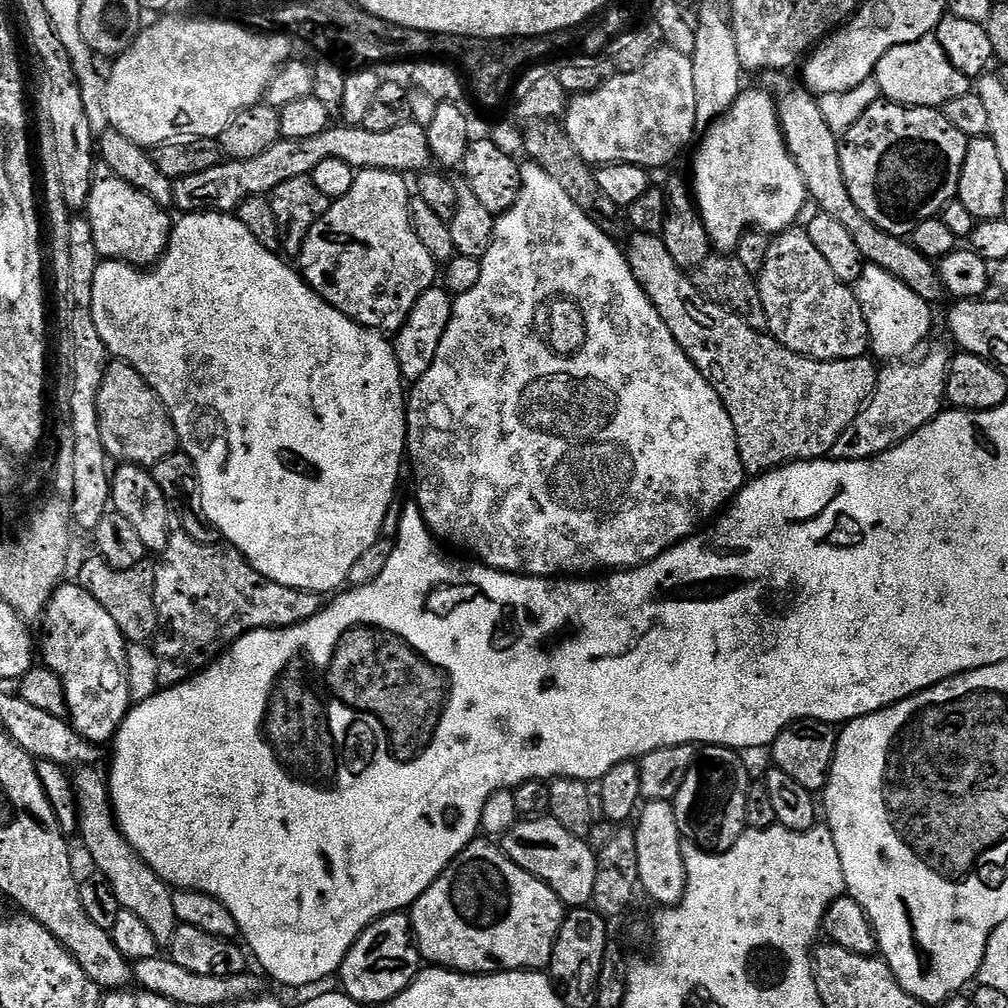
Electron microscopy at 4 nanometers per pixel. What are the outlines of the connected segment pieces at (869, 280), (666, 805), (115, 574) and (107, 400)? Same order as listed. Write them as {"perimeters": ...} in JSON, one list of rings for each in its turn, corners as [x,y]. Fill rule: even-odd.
{"perimeters":[[[[865,263],[862,274],[854,285],[854,291],[866,318],[868,342],[873,357],[881,356],[881,361],[884,362],[903,361],[911,357],[908,355],[931,334],[933,305],[918,298],[918,294],[914,294],[910,286],[894,278],[894,274]]],[[[669,800],[647,801],[637,815],[634,834],[641,891],[660,903],[661,907],[676,907],[685,894],[685,860],[681,852],[684,839],[678,830],[675,805]]],[[[103,558],[88,560],[80,568],[79,583],[110,613],[110,618],[118,622],[118,630],[125,641],[144,644],[156,634],[156,607],[154,606],[154,582],[156,570],[152,566],[141,566],[130,570],[111,568]]],[[[123,362],[109,363],[102,378],[101,388],[97,396],[98,427],[101,431],[102,445],[105,446],[107,455],[125,464],[137,464],[151,470],[158,462],[167,456],[177,455],[178,441],[176,431],[172,425],[170,414],[158,398],[158,394],[144,381],[144,376],[138,374],[129,364]]]]}

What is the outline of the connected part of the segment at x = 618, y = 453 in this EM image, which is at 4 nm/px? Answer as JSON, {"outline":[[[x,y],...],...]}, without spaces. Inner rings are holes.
{"outline":[[[521,163],[520,193],[508,212],[496,216],[492,245],[480,260],[478,283],[474,290],[466,290],[466,294],[453,299],[452,317],[446,326],[446,334],[442,334],[442,342],[438,342],[438,354],[434,354],[430,370],[415,381],[407,393],[406,456],[420,487],[416,492],[415,507],[428,523],[433,536],[445,545],[453,544],[469,552],[472,555],[469,557],[488,568],[545,578],[580,578],[601,570],[637,568],[658,558],[667,548],[681,544],[701,525],[711,521],[746,483],[744,464],[740,461],[734,426],[730,414],[726,414],[726,406],[680,349],[674,334],[670,334],[658,310],[654,310],[650,298],[646,298],[642,286],[638,286],[621,245],[619,248],[616,244],[619,243],[613,237],[607,236],[596,223],[586,218],[586,214],[582,214],[582,210],[578,210],[574,198],[570,198],[570,194],[566,194],[566,190],[542,170],[542,166]],[[548,292],[572,292],[572,296],[584,304],[584,312],[588,312],[588,348],[584,348],[576,360],[552,360],[552,356],[536,344],[536,336],[532,336],[532,308],[536,308]]]}

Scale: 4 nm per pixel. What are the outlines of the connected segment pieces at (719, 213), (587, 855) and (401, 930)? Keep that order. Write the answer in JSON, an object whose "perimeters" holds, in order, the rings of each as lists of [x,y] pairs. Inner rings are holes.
{"perimeters":[[[[756,88],[741,91],[729,112],[707,125],[705,132],[708,133],[699,137],[700,145],[699,140],[695,145],[690,187],[713,249],[720,254],[735,253],[738,242],[750,230],[759,229],[769,234],[787,232],[799,221],[796,219],[803,214],[804,203],[807,205],[810,200],[802,170],[798,170],[794,158],[788,153],[788,143],[784,141],[784,131],[780,128],[777,101],[769,93]]],[[[551,815],[520,818],[502,837],[504,853],[515,864],[522,866],[522,870],[546,882],[546,886],[550,886],[550,890],[554,890],[554,894],[558,894],[558,898],[569,909],[582,908],[592,903],[598,862],[597,849],[591,848],[588,843],[585,837],[570,834],[566,826],[558,826]]],[[[393,914],[372,921],[363,934],[352,943],[346,958],[340,963],[338,980],[344,983],[341,984],[344,993],[362,1006],[383,1006],[386,1001],[402,994],[402,990],[410,986],[410,982],[421,968],[422,957],[416,949],[411,919],[404,914]]]]}

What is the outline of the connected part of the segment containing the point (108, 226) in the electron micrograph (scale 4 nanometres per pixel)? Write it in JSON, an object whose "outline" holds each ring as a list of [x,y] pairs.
{"outline":[[[111,174],[102,176],[93,179],[86,209],[90,230],[94,230],[94,246],[98,246],[98,254],[104,260],[121,260],[134,268],[151,269],[164,257],[168,240],[172,236],[174,220],[168,217],[169,209],[154,202],[154,198],[146,198],[142,190],[130,186],[130,182],[122,178]]]}

